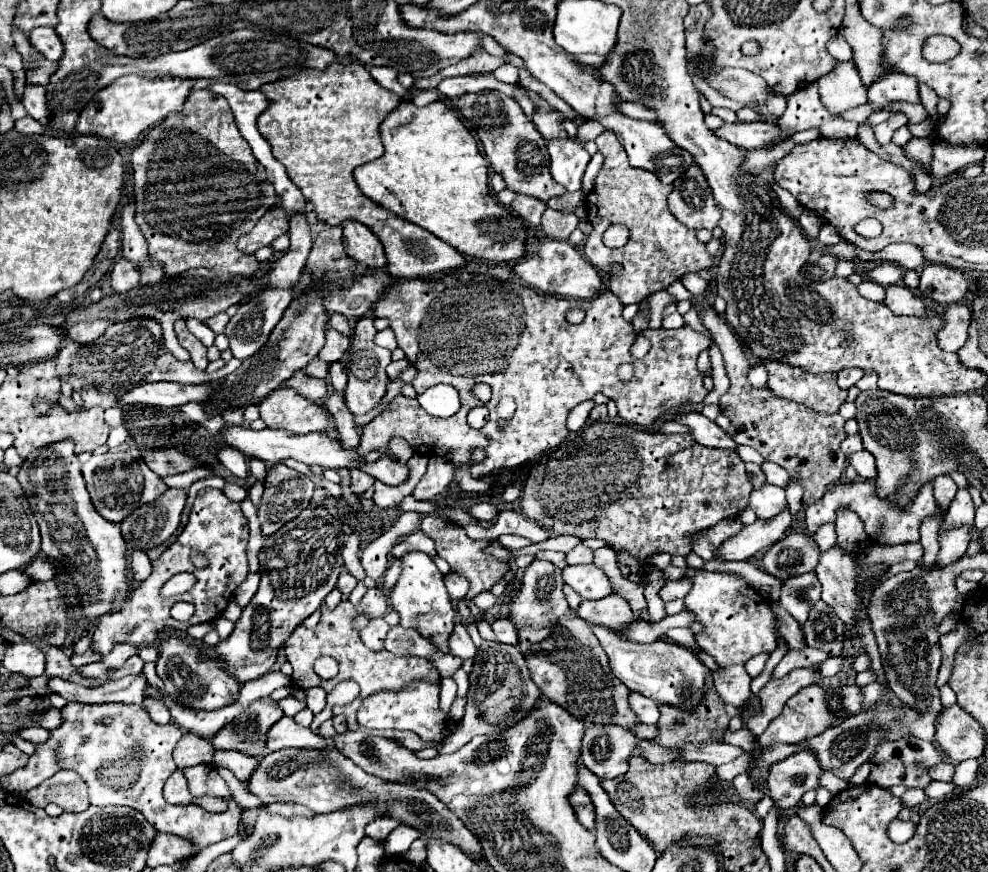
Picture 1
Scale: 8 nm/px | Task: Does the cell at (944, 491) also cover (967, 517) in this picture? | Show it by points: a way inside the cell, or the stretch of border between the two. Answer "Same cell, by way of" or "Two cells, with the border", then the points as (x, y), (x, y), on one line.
Two cells, with the border (943, 515), (945, 515), (948, 512), (948, 507), (950, 506), (950, 503), (954, 500), (954, 497), (956, 496), (956, 493), (959, 491), (959, 489)

